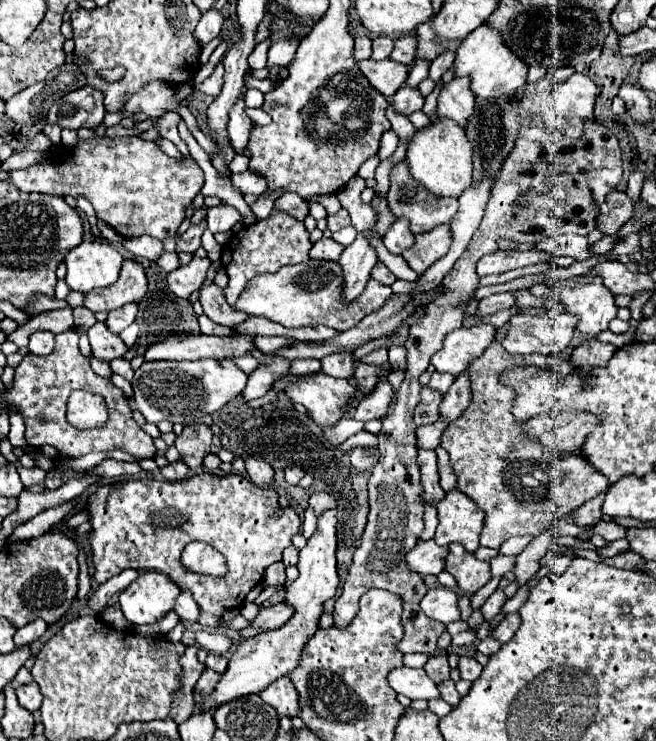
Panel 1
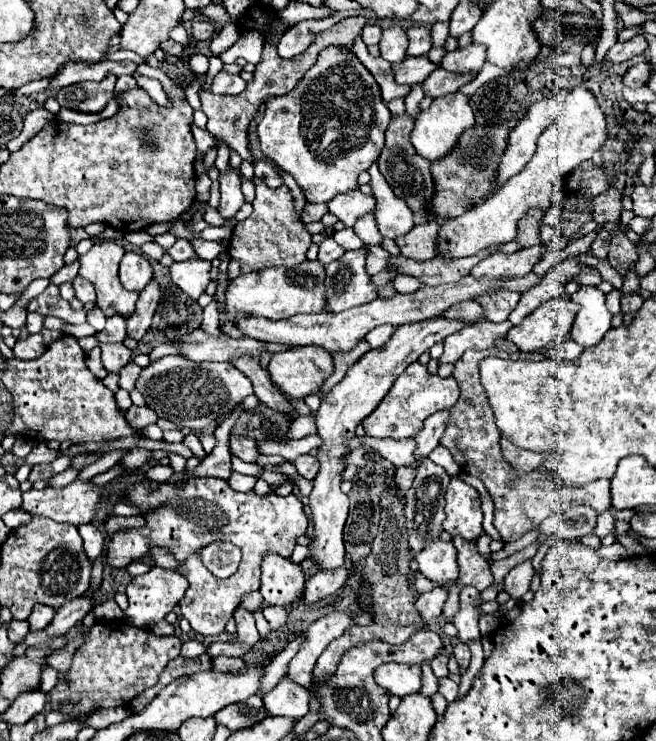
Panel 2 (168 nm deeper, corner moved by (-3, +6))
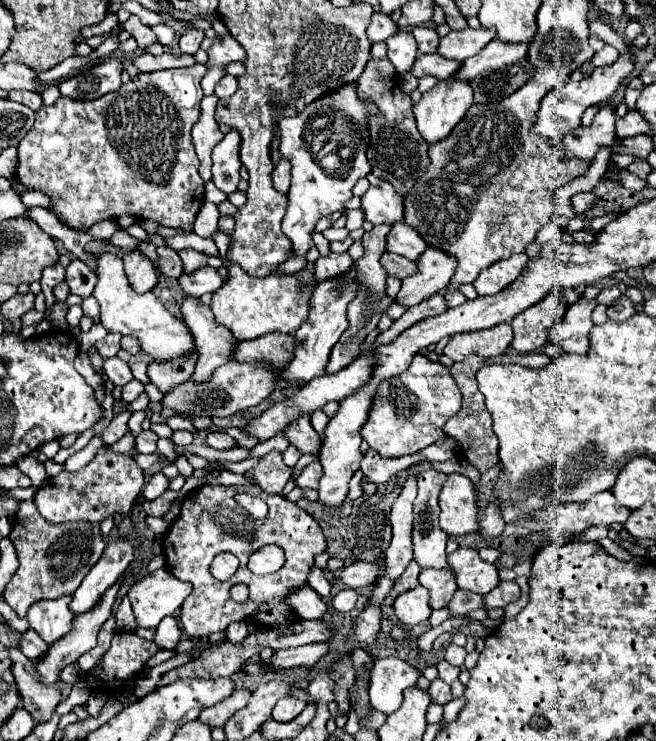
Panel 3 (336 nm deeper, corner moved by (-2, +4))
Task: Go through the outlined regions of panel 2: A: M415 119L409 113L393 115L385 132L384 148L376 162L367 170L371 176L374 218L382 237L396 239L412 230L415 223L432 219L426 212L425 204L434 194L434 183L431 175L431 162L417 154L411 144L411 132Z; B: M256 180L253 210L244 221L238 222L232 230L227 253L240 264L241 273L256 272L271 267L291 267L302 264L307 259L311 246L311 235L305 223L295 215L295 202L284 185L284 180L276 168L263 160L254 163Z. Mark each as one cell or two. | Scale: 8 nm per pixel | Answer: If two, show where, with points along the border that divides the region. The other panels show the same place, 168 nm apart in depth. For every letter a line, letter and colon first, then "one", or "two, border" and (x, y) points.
A: two, border (376, 161), (379, 172), (391, 189), (410, 208), (416, 221)
B: two, border (256, 180), (263, 180), (272, 188), (283, 185)

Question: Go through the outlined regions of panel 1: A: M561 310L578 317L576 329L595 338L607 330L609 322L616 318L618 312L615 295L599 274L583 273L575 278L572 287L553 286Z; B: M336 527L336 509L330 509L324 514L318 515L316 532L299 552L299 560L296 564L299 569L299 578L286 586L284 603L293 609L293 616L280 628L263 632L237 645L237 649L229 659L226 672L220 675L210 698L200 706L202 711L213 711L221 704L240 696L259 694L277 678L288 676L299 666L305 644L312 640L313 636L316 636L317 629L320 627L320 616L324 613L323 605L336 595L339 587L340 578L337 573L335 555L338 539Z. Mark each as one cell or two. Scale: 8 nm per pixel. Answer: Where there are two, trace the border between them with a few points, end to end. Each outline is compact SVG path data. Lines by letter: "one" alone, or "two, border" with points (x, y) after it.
A: one
B: one

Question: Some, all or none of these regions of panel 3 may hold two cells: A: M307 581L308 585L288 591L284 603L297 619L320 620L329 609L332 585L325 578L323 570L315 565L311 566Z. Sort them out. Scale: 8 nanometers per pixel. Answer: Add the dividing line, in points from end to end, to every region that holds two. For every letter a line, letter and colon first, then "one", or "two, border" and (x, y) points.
A: two, border (308, 585), (318, 594), (327, 602)

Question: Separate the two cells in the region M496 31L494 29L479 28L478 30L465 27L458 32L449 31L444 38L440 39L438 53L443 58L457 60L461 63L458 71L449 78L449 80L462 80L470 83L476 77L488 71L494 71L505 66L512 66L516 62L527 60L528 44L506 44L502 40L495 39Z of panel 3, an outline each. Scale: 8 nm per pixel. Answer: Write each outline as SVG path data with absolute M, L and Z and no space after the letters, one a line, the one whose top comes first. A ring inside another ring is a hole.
M465 27L458 32L449 31L444 38L440 39L438 53L443 58L462 63L483 50L491 40L495 39L495 36L494 29L482 27L478 30Z
M493 39L475 56L462 62L461 67L449 80L462 80L462 82L470 83L482 73L527 60L527 52L528 44L506 44L502 40Z

